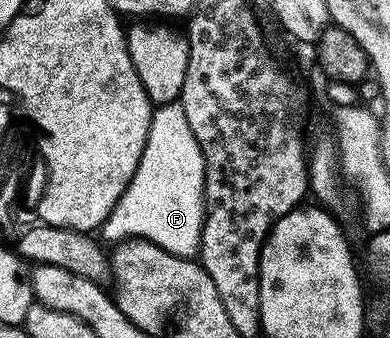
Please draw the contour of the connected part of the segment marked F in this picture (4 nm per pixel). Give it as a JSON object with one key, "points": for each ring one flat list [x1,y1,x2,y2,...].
{"points":[[181,102,155,106,140,165,136,165,132,181,102,224,101,238,113,241,147,239,173,255,197,256,202,236,205,180,204,157,200,145,196,145,196,137,192,137]]}

